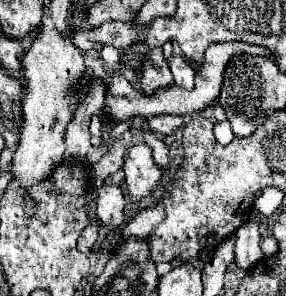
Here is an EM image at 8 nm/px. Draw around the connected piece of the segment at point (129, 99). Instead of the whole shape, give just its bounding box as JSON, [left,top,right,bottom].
[104,43,264,123]

